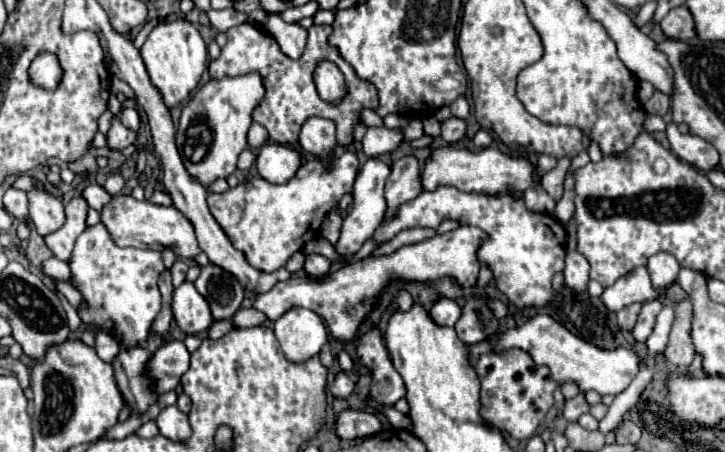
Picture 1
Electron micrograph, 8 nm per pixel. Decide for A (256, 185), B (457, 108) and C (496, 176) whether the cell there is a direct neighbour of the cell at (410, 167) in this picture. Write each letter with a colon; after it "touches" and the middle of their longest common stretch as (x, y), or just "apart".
A: apart
B: apart
C: touches (419, 178)

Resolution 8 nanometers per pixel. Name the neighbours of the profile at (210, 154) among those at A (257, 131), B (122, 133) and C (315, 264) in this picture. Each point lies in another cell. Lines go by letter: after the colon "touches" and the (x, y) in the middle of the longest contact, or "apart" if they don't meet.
A: touches (247, 134)
B: apart
C: apart

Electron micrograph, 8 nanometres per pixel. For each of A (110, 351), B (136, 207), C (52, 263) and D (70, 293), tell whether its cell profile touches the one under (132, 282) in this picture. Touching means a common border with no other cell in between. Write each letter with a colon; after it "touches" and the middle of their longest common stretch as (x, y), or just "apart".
A: touches (111, 335)
B: touches (125, 246)
C: touches (69, 271)
D: touches (79, 293)

